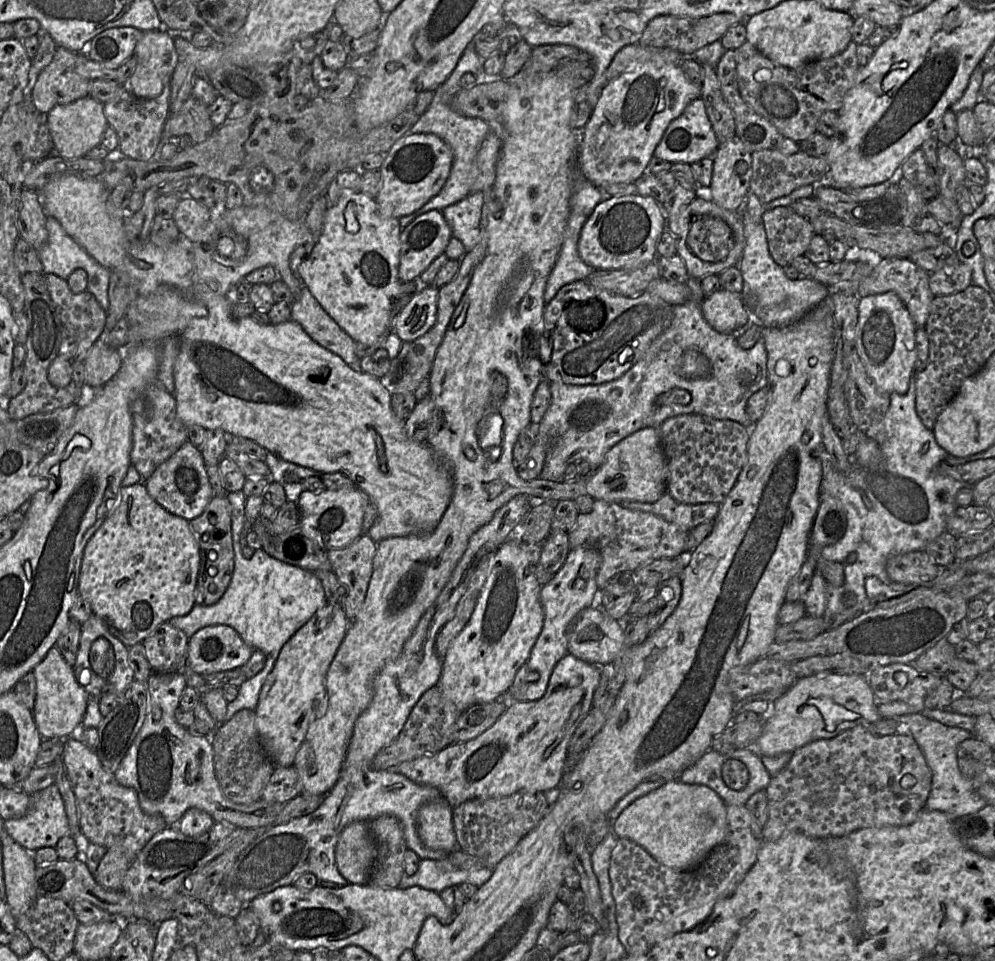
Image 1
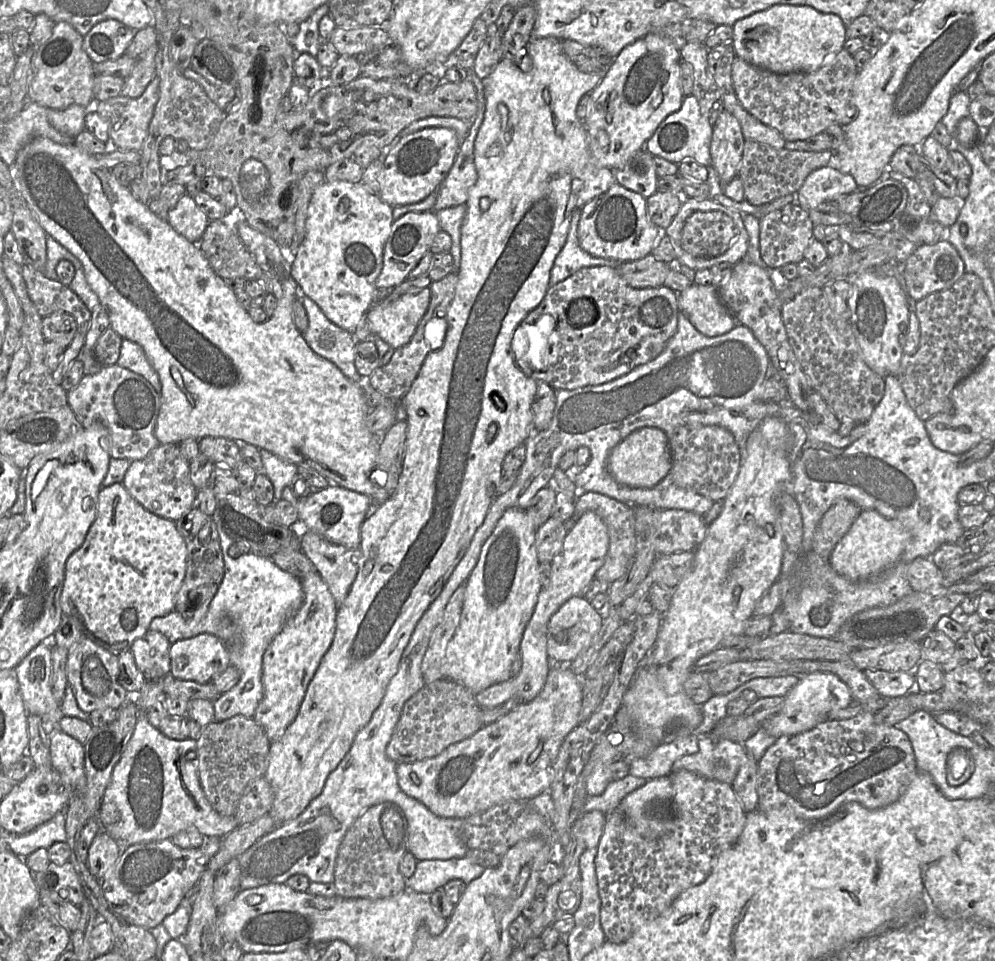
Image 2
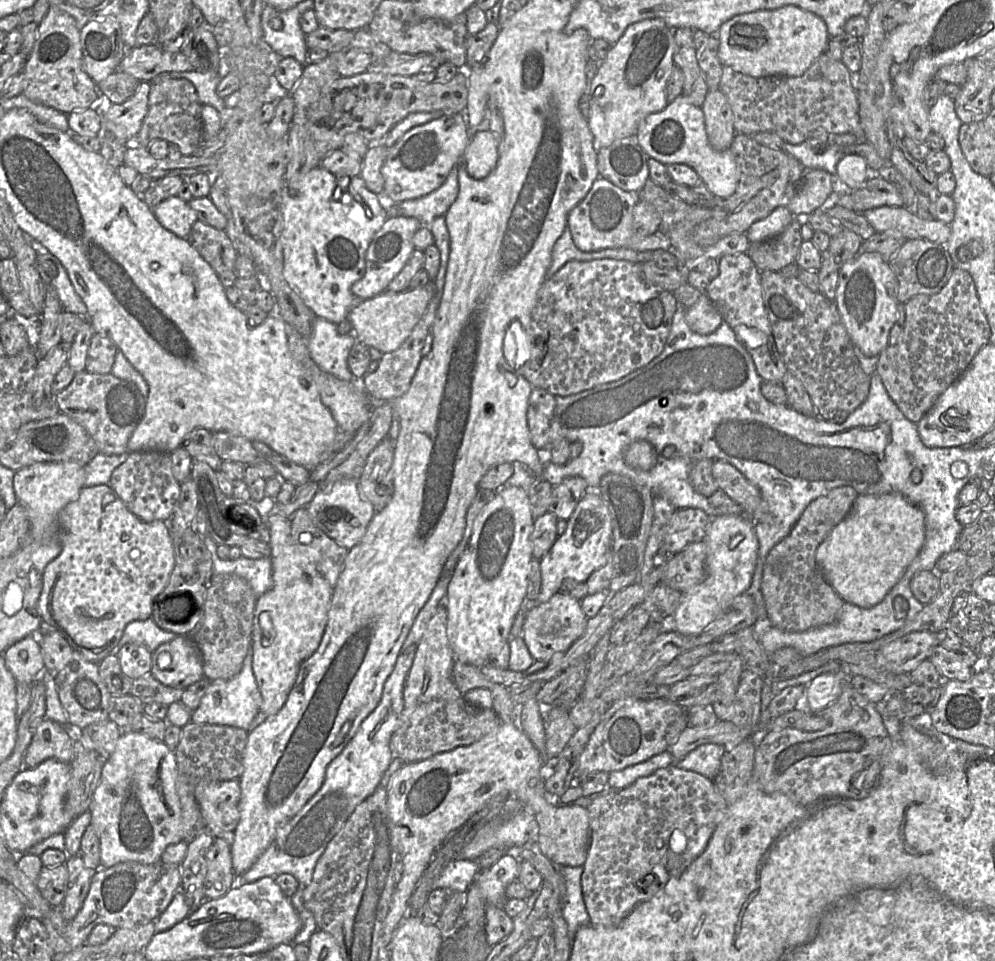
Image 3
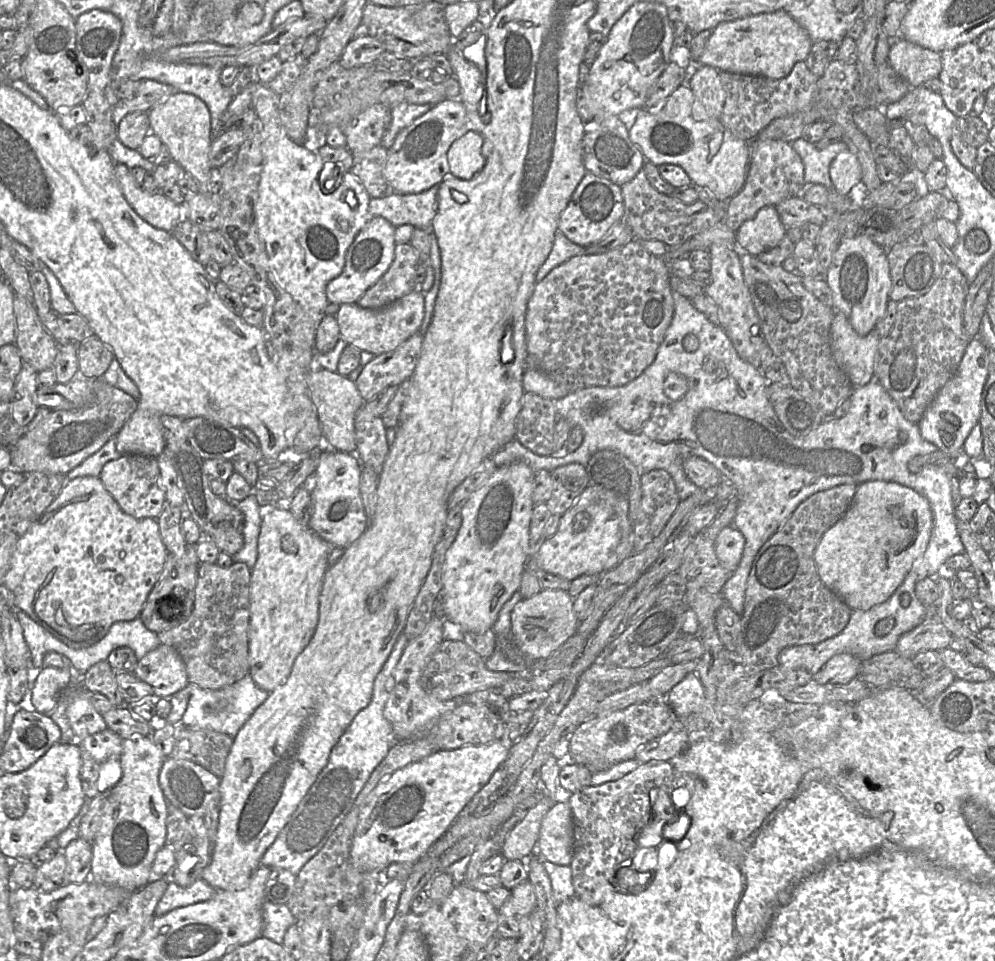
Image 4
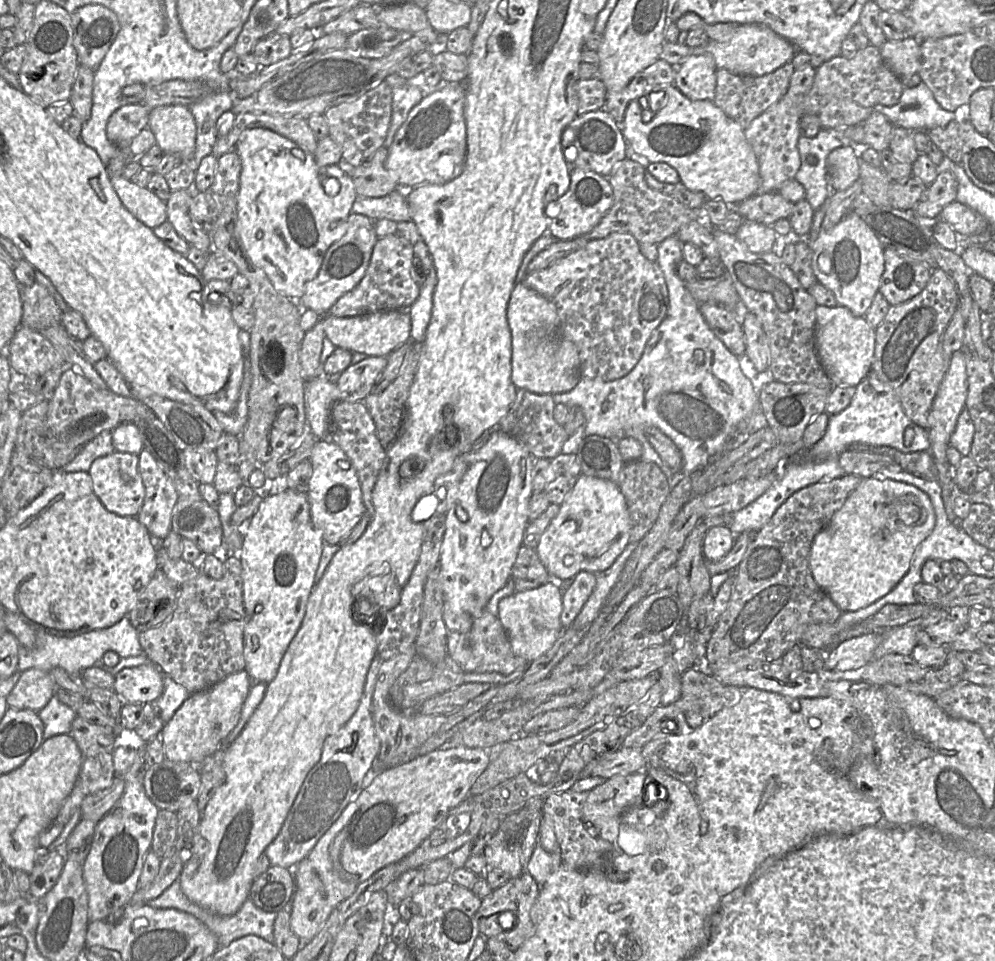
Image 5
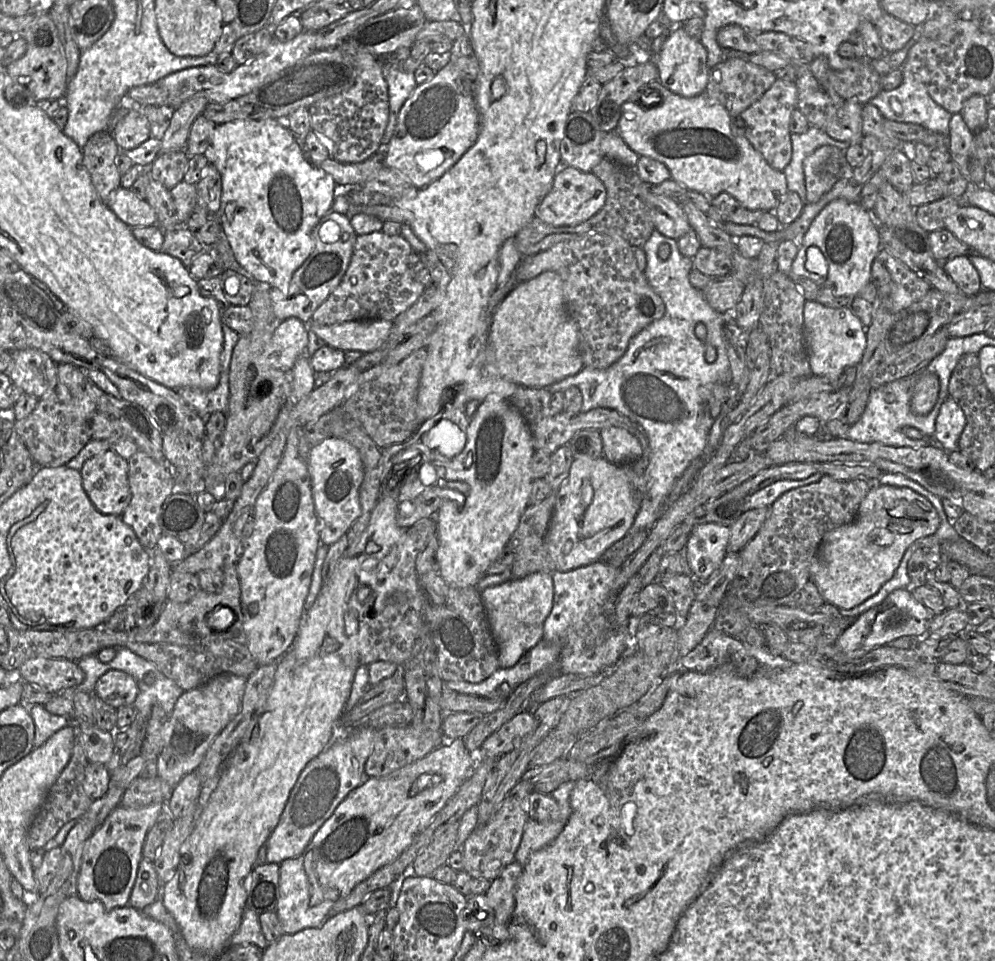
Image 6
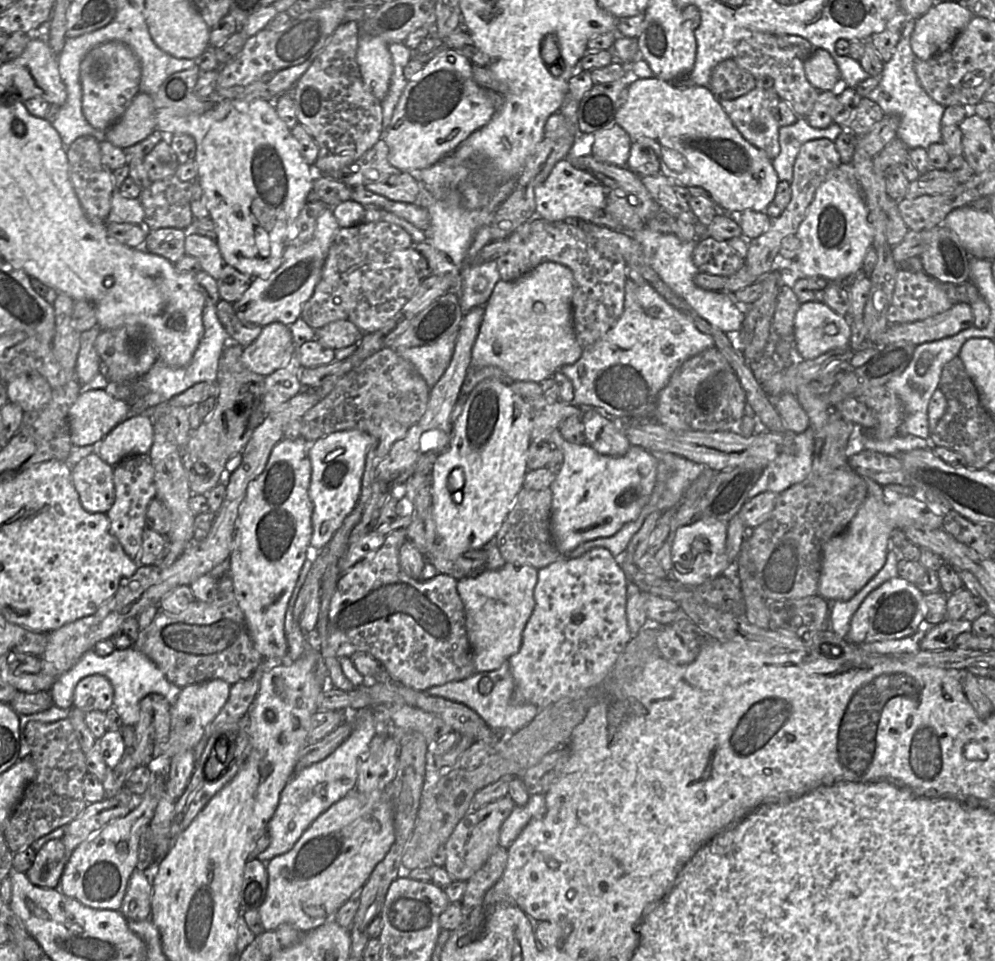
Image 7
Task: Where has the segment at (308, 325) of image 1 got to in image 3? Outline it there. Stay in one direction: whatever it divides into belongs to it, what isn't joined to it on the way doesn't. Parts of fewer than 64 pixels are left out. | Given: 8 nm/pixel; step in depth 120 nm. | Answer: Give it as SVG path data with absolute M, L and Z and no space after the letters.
M315 317L313 331L308 339L308 350L318 367L338 379L362 380L351 373L347 363L349 353L356 342L353 333L339 334L337 324Z

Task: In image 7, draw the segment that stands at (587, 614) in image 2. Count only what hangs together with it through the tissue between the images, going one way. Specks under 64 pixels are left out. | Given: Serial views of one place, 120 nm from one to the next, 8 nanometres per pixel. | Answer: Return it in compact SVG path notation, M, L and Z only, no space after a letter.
M506 562L499 569L485 569L475 576L457 580L457 591L464 605L466 630L477 672L499 669L519 651L523 630L535 607L537 579L536 568Z

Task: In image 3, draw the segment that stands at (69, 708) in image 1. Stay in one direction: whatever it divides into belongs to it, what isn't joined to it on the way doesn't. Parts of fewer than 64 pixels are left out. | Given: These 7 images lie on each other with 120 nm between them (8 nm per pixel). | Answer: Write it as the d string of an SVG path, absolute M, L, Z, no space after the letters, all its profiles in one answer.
M36 636L14 643L5 650L3 657L17 682L33 685L45 670L40 640Z

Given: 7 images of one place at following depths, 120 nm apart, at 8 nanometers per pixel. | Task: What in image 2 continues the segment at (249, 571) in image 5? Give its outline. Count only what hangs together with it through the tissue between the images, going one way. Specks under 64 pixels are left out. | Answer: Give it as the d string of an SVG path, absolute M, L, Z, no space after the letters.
M318 572L299 578L303 590L300 608L289 618L263 655L264 696L254 719L270 742L279 740L296 718L308 685L330 648L336 630L338 605Z

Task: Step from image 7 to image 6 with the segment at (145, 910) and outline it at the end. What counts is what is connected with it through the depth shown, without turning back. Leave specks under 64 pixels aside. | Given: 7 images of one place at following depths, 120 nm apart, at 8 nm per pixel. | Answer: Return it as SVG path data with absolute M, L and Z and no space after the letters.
M141 859L128 905L143 910L159 897L161 897L161 888L154 862Z

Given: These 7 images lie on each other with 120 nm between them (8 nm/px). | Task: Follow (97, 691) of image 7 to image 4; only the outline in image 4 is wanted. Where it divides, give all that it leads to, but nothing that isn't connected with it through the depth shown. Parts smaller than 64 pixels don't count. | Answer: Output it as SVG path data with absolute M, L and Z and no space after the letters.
M160 645L149 652L132 673L153 688L156 717L161 720L171 711L170 698L189 684L182 658L168 645Z

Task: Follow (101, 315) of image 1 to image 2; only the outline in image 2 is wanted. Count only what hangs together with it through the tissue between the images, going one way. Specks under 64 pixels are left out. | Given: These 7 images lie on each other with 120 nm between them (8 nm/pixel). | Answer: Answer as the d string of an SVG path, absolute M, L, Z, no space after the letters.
M23 265L22 276L26 284L27 292L34 303L38 313L45 317L53 312L63 311L71 314L77 323L77 332L72 342L65 348L63 357L58 367L52 372L52 378L55 383L60 384L67 373L71 363L77 359L84 347L87 331L90 326L91 311L86 307L83 301L75 294L68 286L62 284L58 280L51 280L46 277L43 272L40 272L29 265Z

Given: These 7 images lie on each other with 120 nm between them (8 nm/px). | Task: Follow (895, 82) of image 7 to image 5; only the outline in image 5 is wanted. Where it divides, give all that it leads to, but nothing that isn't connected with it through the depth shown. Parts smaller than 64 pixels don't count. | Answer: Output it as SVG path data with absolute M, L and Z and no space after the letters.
M923 81L915 87L905 88L897 104L876 104L873 108L886 116L895 126L908 131L945 127L961 114L943 109Z

